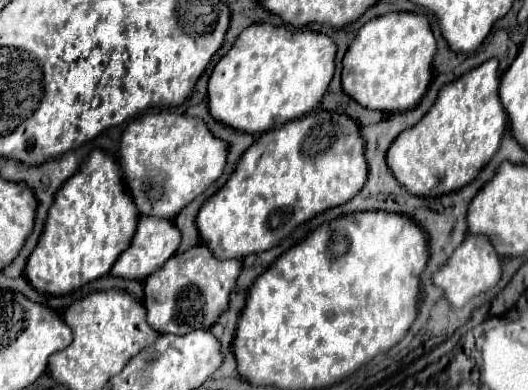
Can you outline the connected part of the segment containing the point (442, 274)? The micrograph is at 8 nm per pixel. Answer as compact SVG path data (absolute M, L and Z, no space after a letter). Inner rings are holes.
M467 234L465 242L453 252L453 256L447 260L447 264L435 272L433 284L445 292L445 298L453 306L463 308L471 298L497 286L497 282L501 280L501 268L503 268L501 258L499 258L499 254L495 254L495 248L491 246L489 238Z

